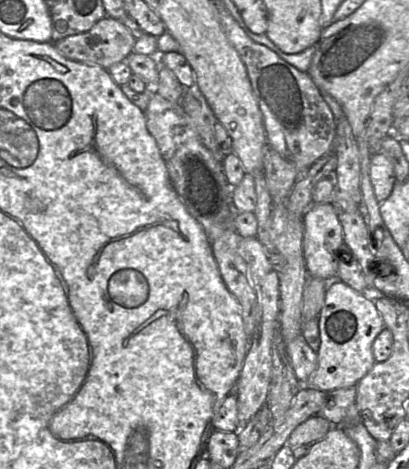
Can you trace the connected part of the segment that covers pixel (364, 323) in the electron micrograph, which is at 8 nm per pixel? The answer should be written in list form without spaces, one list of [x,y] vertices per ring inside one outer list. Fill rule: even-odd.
[[[339,279],[327,285],[324,304],[318,316],[320,346],[317,351],[317,367],[308,385],[323,392],[355,387],[376,362],[373,341],[385,328],[372,294],[357,292]]]

